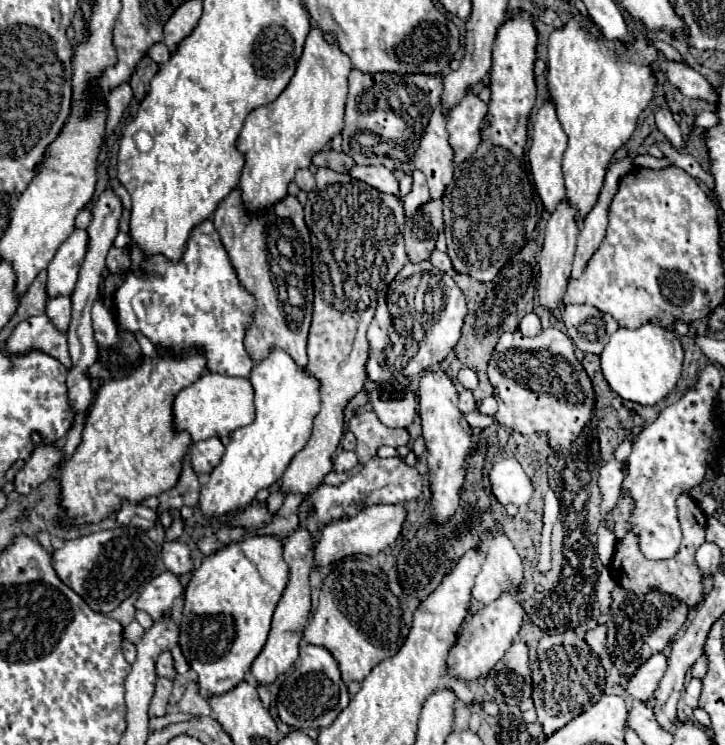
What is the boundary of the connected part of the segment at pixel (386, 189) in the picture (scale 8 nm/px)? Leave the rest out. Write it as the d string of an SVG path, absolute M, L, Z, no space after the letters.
M356 165L356 167L352 167L350 175L358 181L368 183L370 187L374 187L382 193L400 197L400 187L398 187L394 173L390 169L384 169L382 165Z

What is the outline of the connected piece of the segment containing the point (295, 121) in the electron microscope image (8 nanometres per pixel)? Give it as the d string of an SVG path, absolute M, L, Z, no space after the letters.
M320 27L310 29L304 53L288 87L272 103L250 111L244 121L238 149L246 157L240 177L246 209L260 211L284 199L286 187L294 179L296 169L308 167L312 157L332 141L334 133L344 129L344 105L350 71L350 57L342 53L338 43L328 43Z

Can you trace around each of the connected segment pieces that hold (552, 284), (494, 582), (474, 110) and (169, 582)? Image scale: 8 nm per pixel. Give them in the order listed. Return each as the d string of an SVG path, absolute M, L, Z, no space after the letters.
M562 199L546 223L546 239L540 253L540 303L548 311L556 311L564 295L564 289L568 285L578 233L580 233L580 225L576 223L576 209L568 203L568 199Z
M488 531L482 537L480 549L486 553L486 563L476 577L472 595L484 605L496 601L504 591L520 587L524 579L524 565L512 543L504 533Z
M470 91L466 93L464 101L460 101L460 105L456 105L456 109L450 113L446 129L448 129L448 141L454 149L454 159L452 159L454 167L458 167L464 159L468 159L482 143L480 133L486 115L488 115L488 105Z
M164 571L156 579L152 579L148 585L144 585L136 609L146 611L154 621L162 621L174 605L174 599L184 593L184 587L180 585L178 577Z

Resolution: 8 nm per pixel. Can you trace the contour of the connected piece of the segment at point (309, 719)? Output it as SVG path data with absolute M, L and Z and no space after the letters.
M302 645L294 673L282 683L282 689L278 693L276 707L280 719L294 729L322 729L338 717L338 713L348 705L348 701L350 695L332 653L318 645Z

